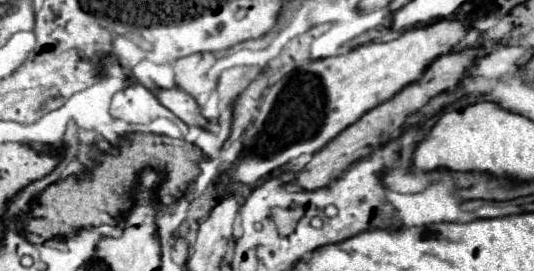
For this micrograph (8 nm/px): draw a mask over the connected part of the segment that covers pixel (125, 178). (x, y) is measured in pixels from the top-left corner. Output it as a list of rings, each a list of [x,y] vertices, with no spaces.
[[[128,133],[118,145],[118,153],[102,153],[102,163],[98,163],[86,177],[66,177],[48,185],[36,199],[32,199],[30,211],[20,217],[20,235],[30,243],[44,243],[52,237],[68,237],[74,231],[90,225],[116,225],[122,213],[130,207],[130,189],[134,185],[136,173],[142,167],[166,169],[166,179],[160,185],[158,197],[160,205],[166,205],[180,197],[188,185],[198,177],[196,159],[200,149],[184,139],[170,139],[154,133]]]

